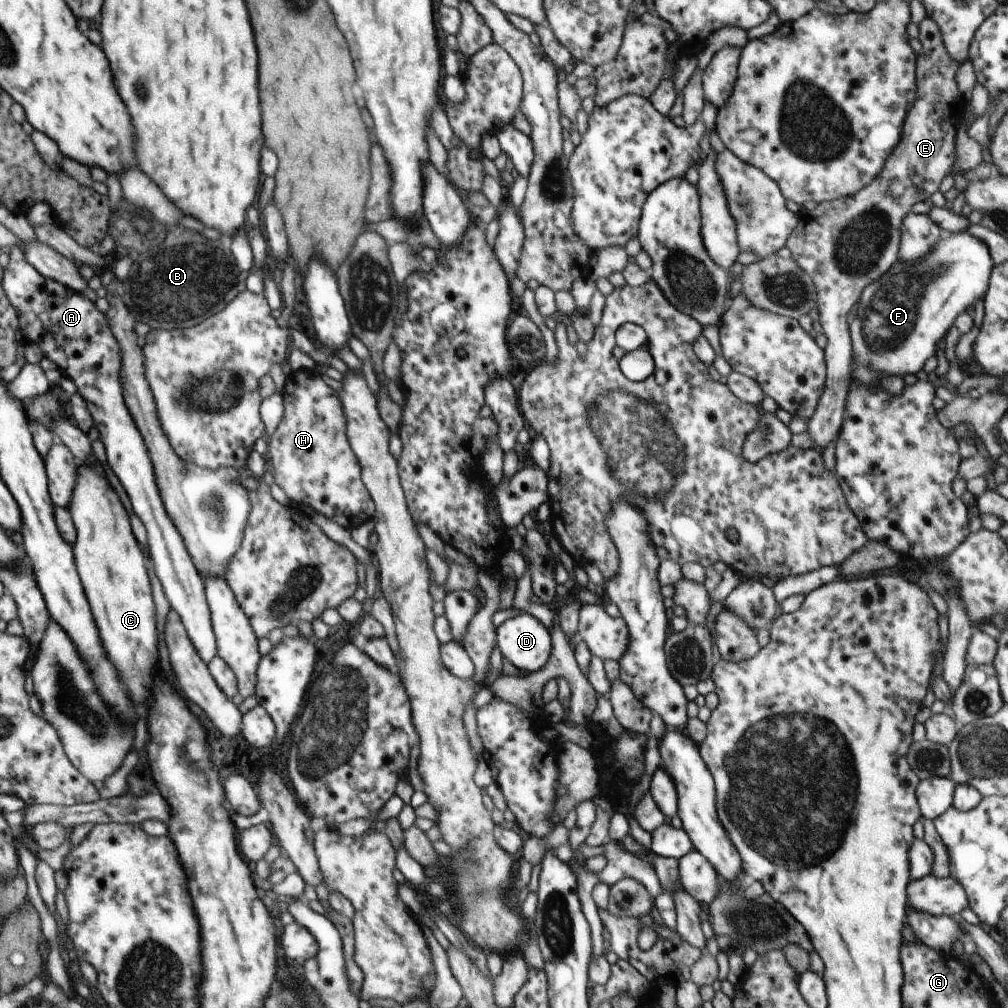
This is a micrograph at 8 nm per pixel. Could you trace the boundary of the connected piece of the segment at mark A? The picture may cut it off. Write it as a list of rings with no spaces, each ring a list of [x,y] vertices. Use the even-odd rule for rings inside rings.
[[[12,247],[9,257],[5,293],[19,312],[23,336],[28,343],[36,344],[44,357],[55,362],[63,374],[73,380],[86,402],[93,424],[101,433],[108,466],[126,488],[134,514],[146,527],[148,554],[164,594],[171,608],[185,623],[186,632],[201,659],[209,663],[217,655],[217,639],[205,584],[193,557],[189,555],[184,537],[165,509],[148,447],[126,406],[121,383],[122,351],[107,323],[108,317],[96,308],[95,302],[90,302],[78,291],[70,290],[69,286],[50,277],[43,277],[20,254],[18,247]]]

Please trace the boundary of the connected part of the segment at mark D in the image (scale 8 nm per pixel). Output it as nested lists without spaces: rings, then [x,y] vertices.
[[[521,613],[497,627],[497,648],[519,670],[533,673],[548,662],[552,639],[550,631],[536,617]]]

